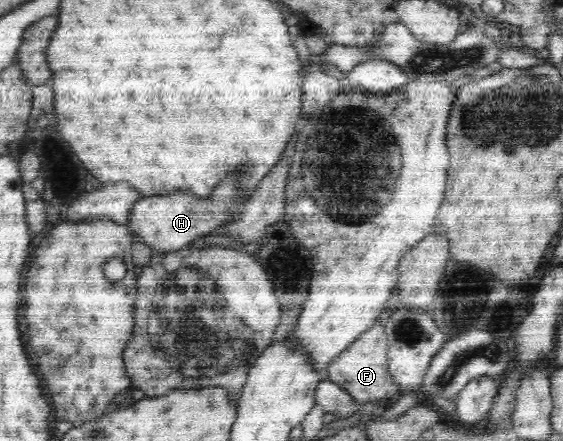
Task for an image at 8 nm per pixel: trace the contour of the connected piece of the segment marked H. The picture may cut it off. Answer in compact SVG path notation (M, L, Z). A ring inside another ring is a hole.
M236 171L227 175L227 179L217 185L212 192L212 197L208 199L183 193L185 190L179 190L179 193L169 196L142 198L133 204L129 213L129 223L126 225L130 229L131 236L136 235L136 239L151 248L153 253L177 252L189 247L198 237L215 231L219 226L233 223L239 219L239 215L243 213L245 205L249 203L249 198L253 195L251 192L241 192L241 188L235 181L237 177L241 181Z

